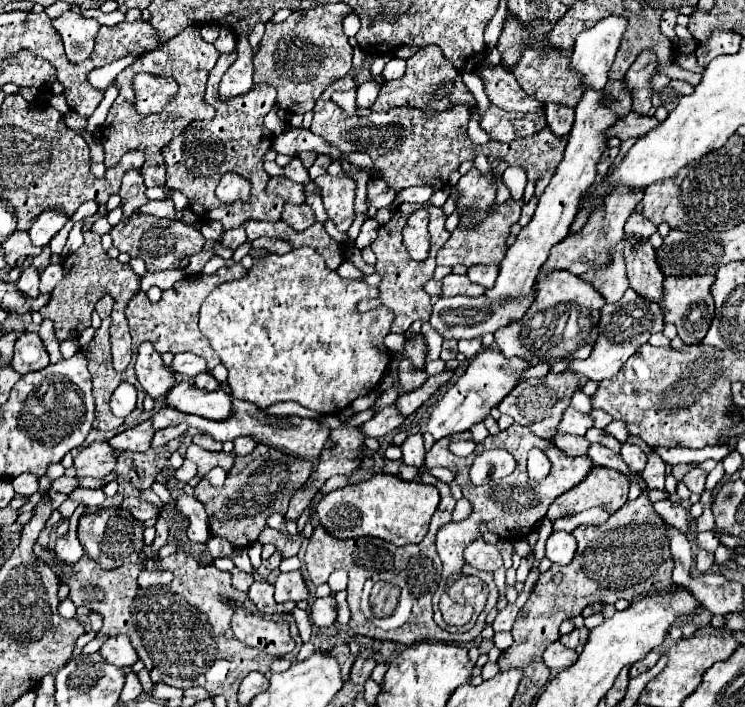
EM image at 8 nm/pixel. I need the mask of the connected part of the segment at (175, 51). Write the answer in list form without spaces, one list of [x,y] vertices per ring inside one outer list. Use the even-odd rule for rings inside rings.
[[[194,27],[194,29],[182,31],[178,37],[174,37],[174,41],[166,43],[162,50],[158,48],[154,50],[154,53],[142,55],[140,59],[130,66],[130,69],[126,69],[124,73],[119,73],[116,77],[118,97],[116,97],[114,105],[110,107],[108,119],[100,127],[102,145],[104,145],[104,165],[106,167],[114,167],[126,151],[142,149],[146,153],[146,163],[144,163],[144,169],[142,169],[146,187],[164,185],[166,183],[166,163],[164,163],[164,157],[162,157],[162,149],[174,137],[178,137],[182,133],[182,129],[188,127],[192,121],[212,119],[214,117],[214,109],[204,103],[204,91],[206,91],[208,75],[219,56],[220,53],[214,45],[204,41],[200,37],[200,29]],[[141,72],[150,72],[162,77],[172,77],[172,79],[178,81],[178,94],[160,113],[140,115],[134,109],[132,79],[134,75]]]

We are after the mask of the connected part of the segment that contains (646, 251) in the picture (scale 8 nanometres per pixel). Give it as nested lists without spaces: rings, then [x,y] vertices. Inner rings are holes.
[[[644,241],[634,247],[630,247],[630,243],[626,243],[624,255],[626,255],[630,287],[638,295],[642,295],[650,301],[660,301],[664,273],[656,263],[656,249],[650,245],[650,241]]]

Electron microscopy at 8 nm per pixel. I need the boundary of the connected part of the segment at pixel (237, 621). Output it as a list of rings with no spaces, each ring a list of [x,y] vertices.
[[[234,605],[230,625],[238,641],[250,647],[258,647],[274,657],[288,655],[294,649],[294,639],[288,631],[288,621],[268,621],[264,617],[256,617],[242,605]]]

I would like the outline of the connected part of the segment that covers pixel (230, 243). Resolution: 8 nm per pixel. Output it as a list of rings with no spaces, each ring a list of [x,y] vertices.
[[[242,227],[238,229],[230,229],[222,235],[222,245],[224,247],[230,247],[232,251],[236,251],[242,243],[246,243],[246,231]]]

